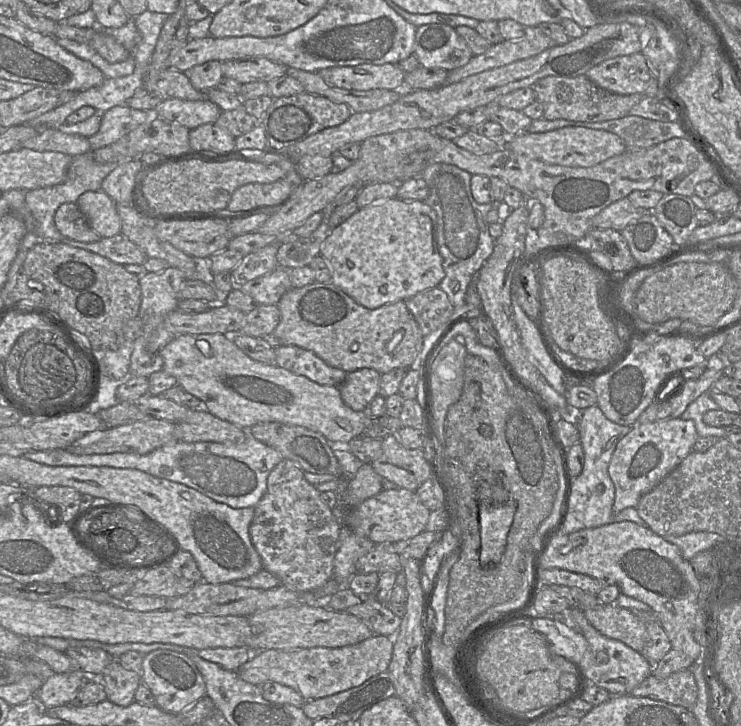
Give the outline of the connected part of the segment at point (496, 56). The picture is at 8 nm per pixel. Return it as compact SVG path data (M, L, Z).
M527 26L522 38L503 40L498 44L493 44L484 53L473 56L466 65L448 71L444 85L453 84L471 75L533 57L552 46L560 45L554 45L553 40L539 26Z

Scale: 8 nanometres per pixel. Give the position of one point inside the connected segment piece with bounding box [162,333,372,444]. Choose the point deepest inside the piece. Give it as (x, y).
(235, 388)

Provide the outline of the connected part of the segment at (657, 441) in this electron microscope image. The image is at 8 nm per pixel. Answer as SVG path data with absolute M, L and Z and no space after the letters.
M682 418L660 420L632 426L630 432L616 445L608 473L615 486L614 514L625 508L636 508L643 495L656 487L693 451L698 439L695 422Z

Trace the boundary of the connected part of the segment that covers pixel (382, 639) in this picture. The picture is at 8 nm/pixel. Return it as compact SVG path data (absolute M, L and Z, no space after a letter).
M372 635L370 638L354 645L336 648L315 647L300 650L263 650L255 655L236 672L247 683L260 686L265 682L277 682L291 687L306 701L315 700L360 686L371 677L388 670L393 653L393 637Z

